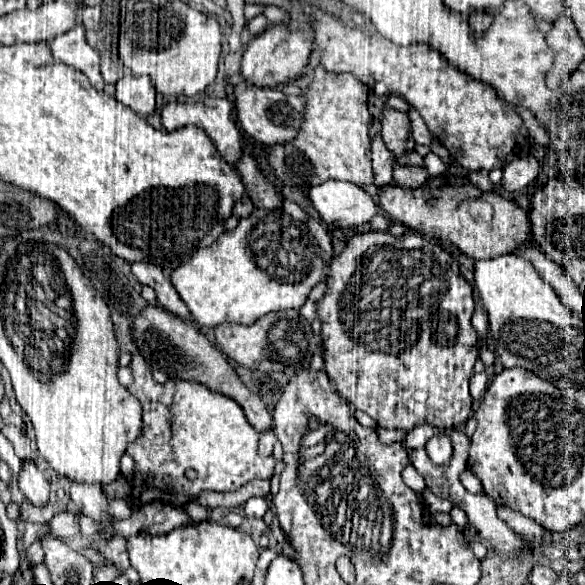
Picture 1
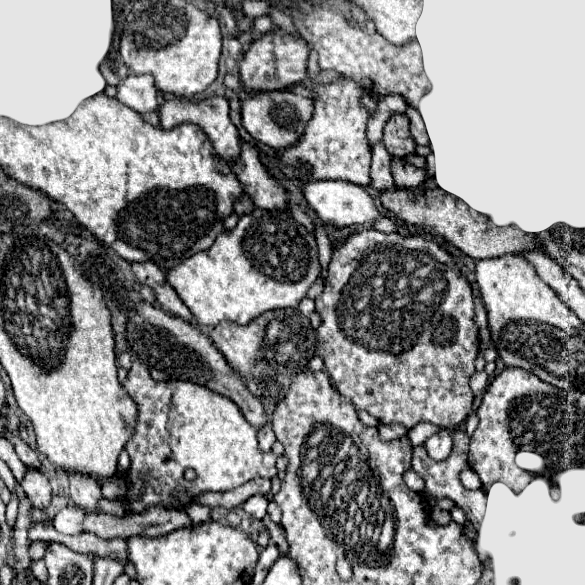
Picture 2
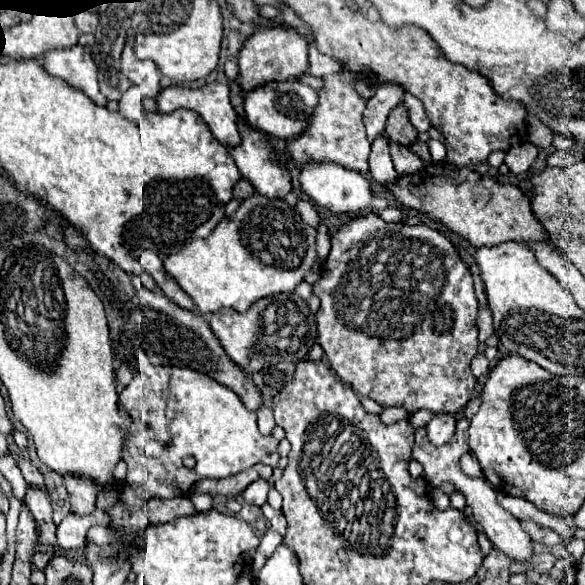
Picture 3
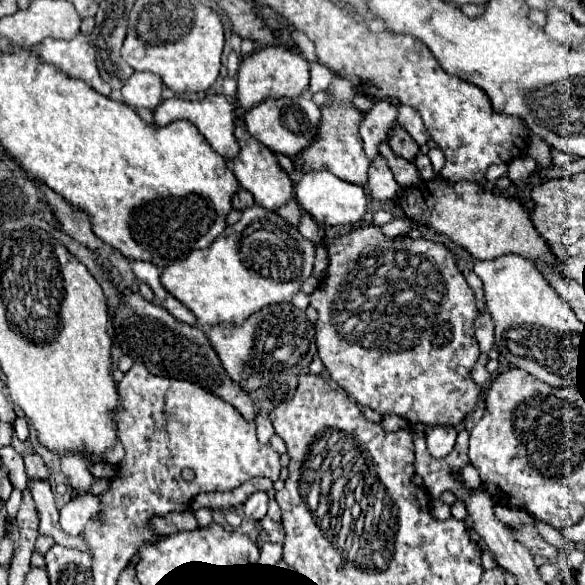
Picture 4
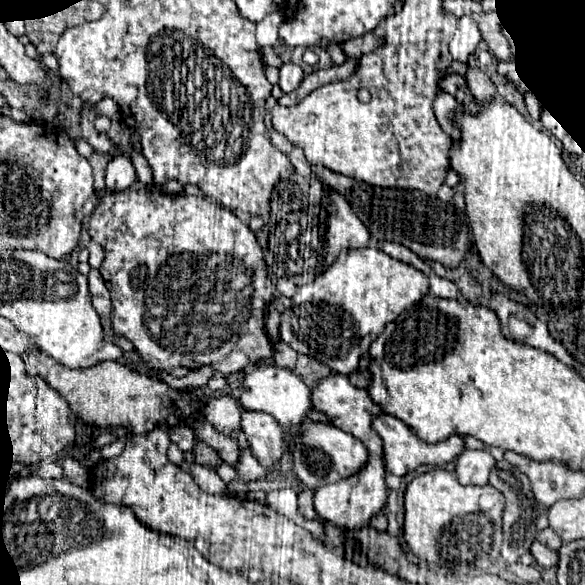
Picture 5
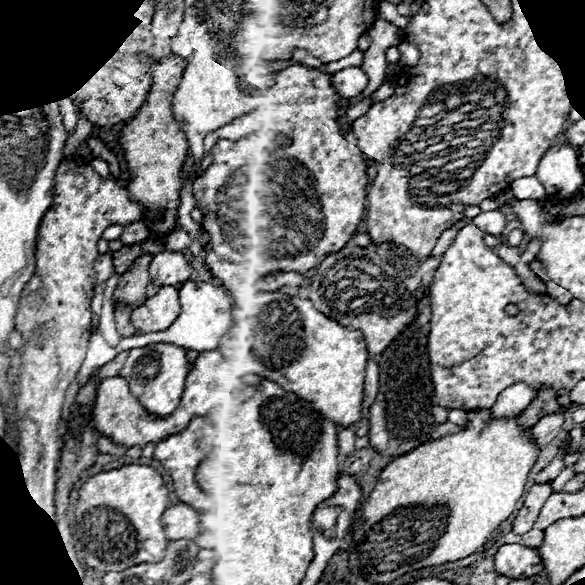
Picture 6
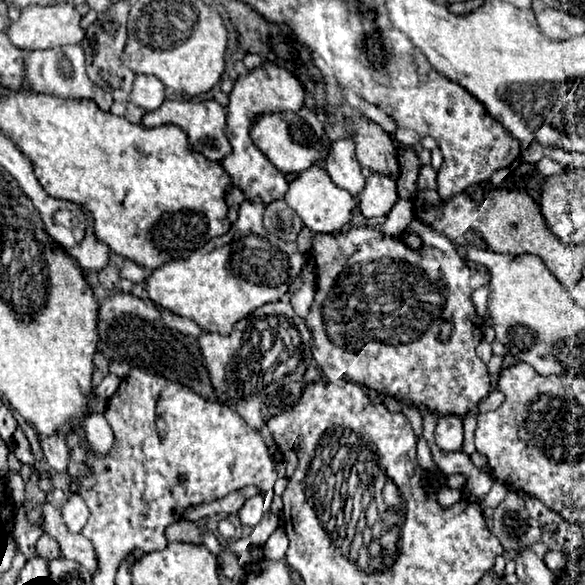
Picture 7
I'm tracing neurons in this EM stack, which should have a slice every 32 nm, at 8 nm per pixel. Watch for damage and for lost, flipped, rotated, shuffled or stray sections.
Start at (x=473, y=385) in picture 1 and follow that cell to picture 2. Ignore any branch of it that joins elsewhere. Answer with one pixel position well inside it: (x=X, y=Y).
(x=479, y=381)

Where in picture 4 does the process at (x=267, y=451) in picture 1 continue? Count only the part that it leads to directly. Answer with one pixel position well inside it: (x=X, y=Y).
(x=265, y=430)

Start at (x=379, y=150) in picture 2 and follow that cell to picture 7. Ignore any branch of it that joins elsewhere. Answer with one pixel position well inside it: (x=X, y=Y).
(x=382, y=192)

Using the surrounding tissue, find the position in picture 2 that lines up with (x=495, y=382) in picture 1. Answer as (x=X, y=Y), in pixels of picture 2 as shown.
(x=495, y=382)

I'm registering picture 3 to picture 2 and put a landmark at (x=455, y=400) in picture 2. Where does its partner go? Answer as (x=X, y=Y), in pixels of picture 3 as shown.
(x=455, y=387)

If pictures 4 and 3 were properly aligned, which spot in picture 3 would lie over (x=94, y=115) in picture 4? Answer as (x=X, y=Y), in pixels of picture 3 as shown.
(x=94, y=128)

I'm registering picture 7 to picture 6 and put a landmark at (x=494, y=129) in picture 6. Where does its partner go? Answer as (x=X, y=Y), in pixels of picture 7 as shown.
(x=342, y=542)

